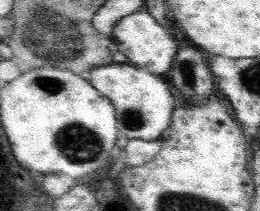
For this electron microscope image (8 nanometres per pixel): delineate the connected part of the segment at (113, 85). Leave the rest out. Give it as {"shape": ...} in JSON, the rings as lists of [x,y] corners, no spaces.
{"shape":[[[128,62],[96,66],[90,69],[86,76],[100,95],[112,102],[120,135],[127,136],[129,139],[156,140],[156,138],[161,138],[162,130],[166,130],[170,124],[170,116],[175,106],[168,82],[148,72],[148,68],[140,68]]]}

